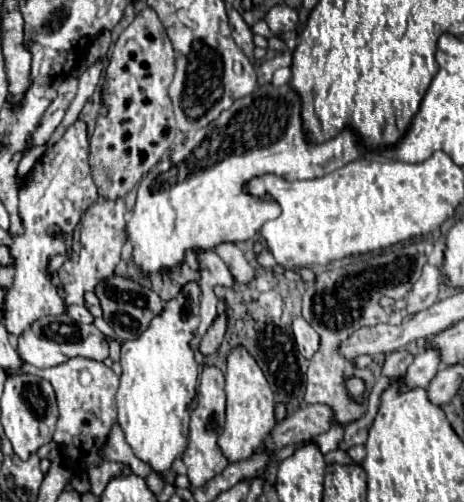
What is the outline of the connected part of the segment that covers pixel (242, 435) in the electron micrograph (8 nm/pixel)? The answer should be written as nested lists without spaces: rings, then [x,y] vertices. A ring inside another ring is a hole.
[[[235,348],[227,358],[225,394],[227,394],[227,422],[223,434],[219,436],[219,448],[225,454],[225,458],[233,464],[251,458],[253,452],[259,448],[259,444],[277,424],[275,402],[269,382],[245,348]]]

